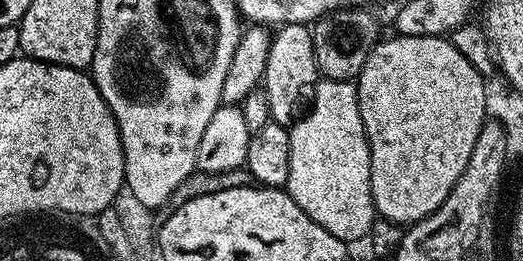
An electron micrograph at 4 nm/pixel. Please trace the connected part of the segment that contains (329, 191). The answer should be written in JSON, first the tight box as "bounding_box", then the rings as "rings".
{"bounding_box":[285,80,376,243],"rings":[[[319,80],[314,86],[312,105],[313,101],[314,110],[290,129],[290,170],[285,188],[324,231],[353,243],[357,237],[369,234],[376,216],[370,190],[370,148],[358,110],[357,84]]]}

